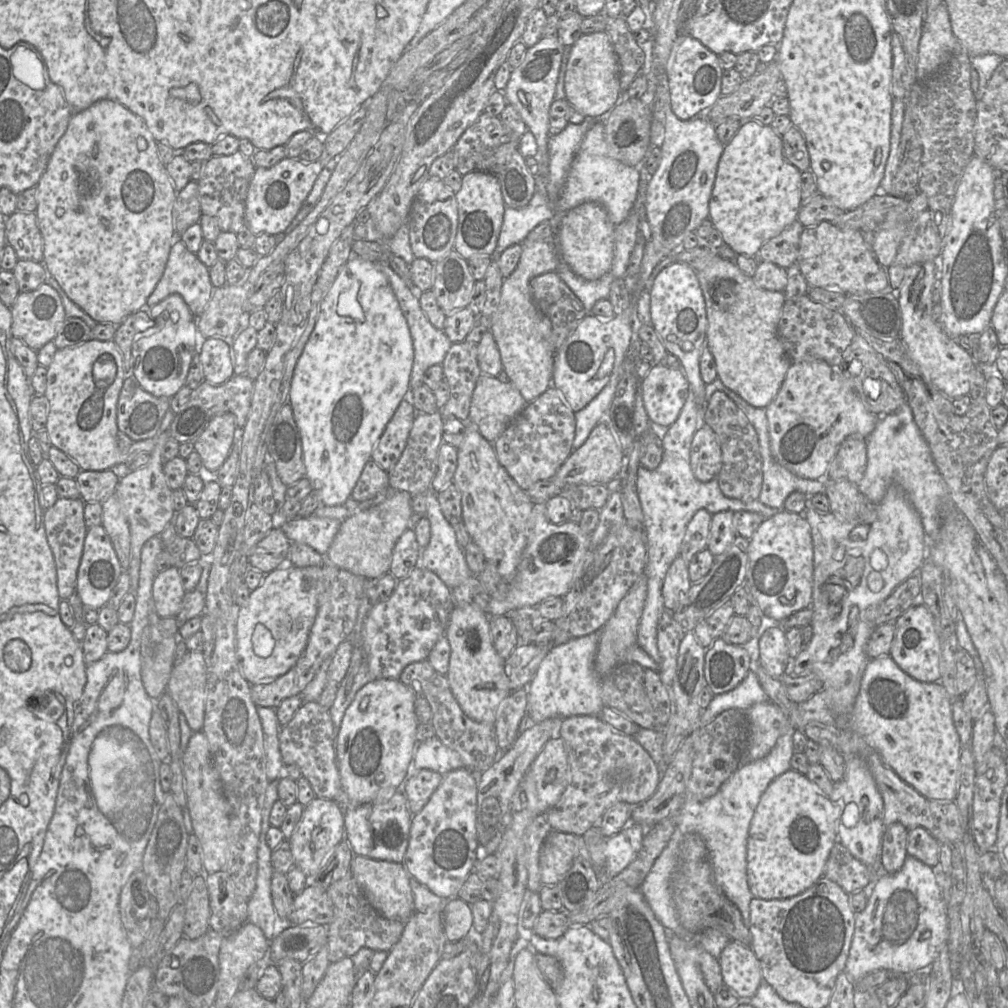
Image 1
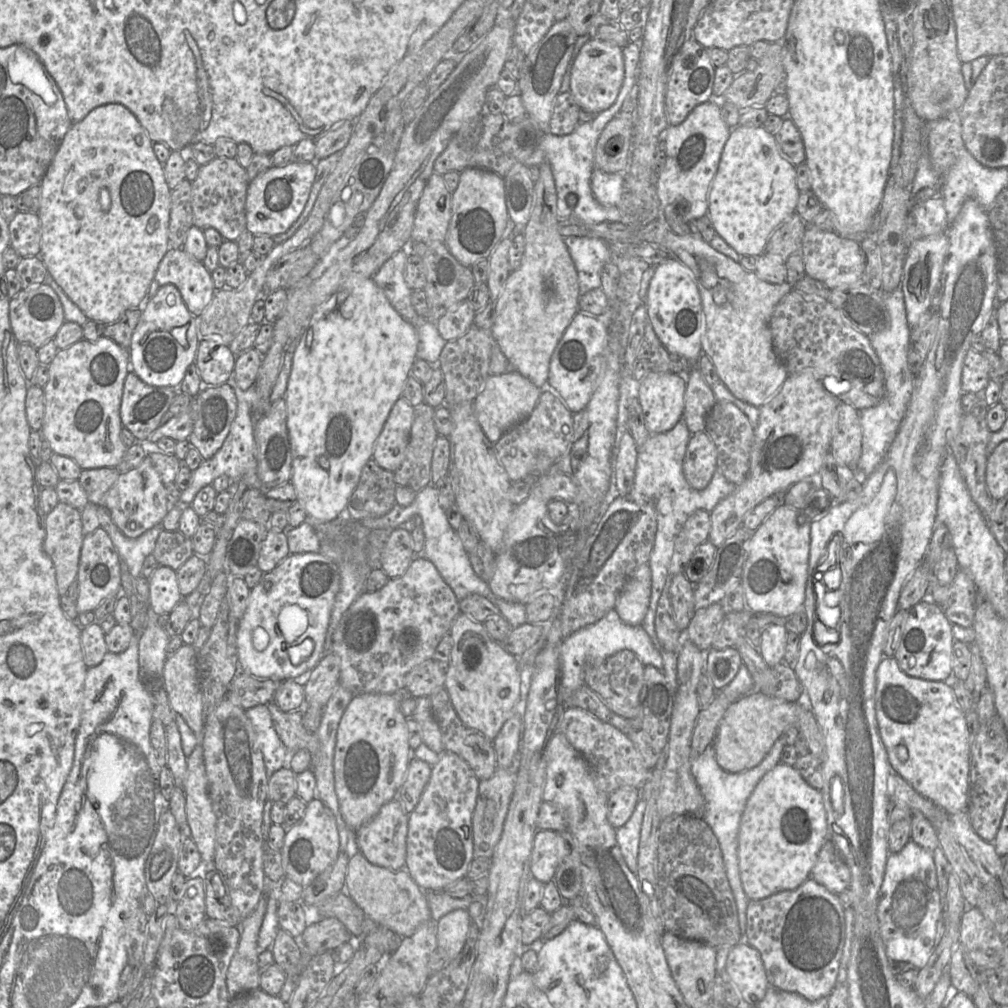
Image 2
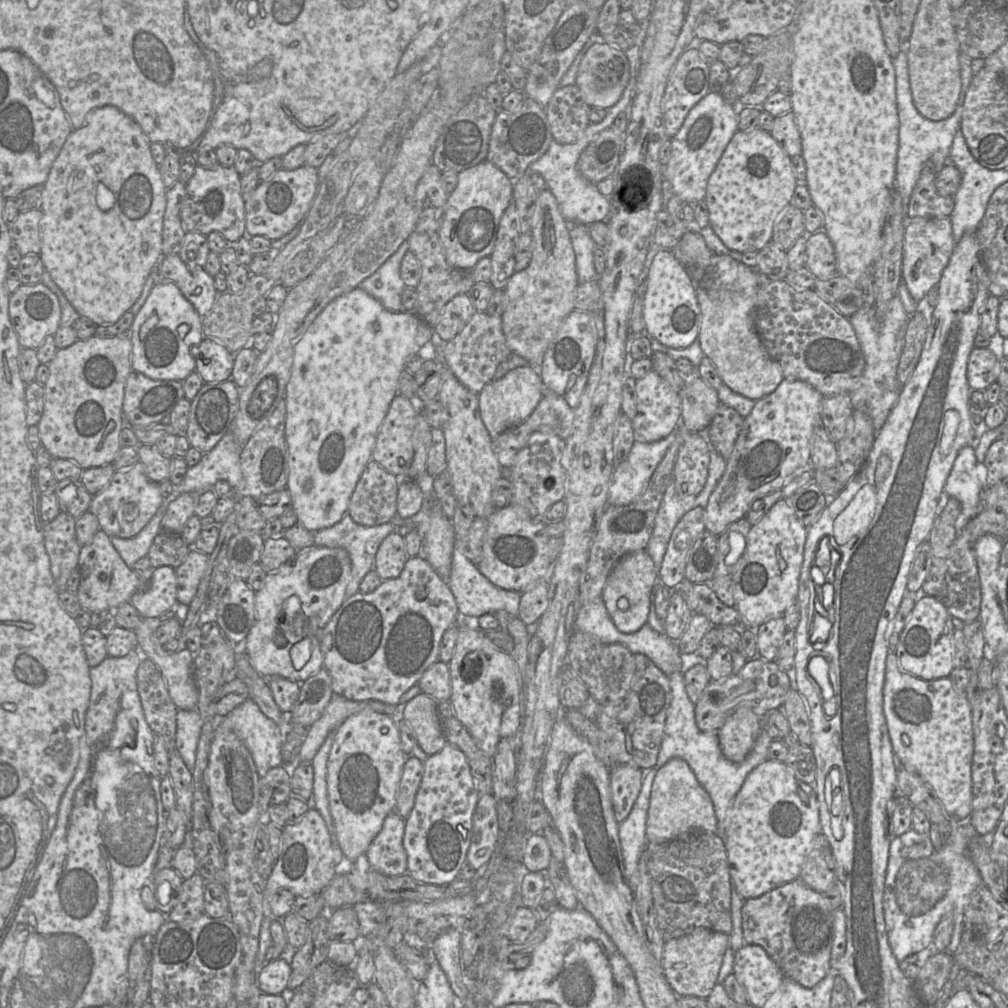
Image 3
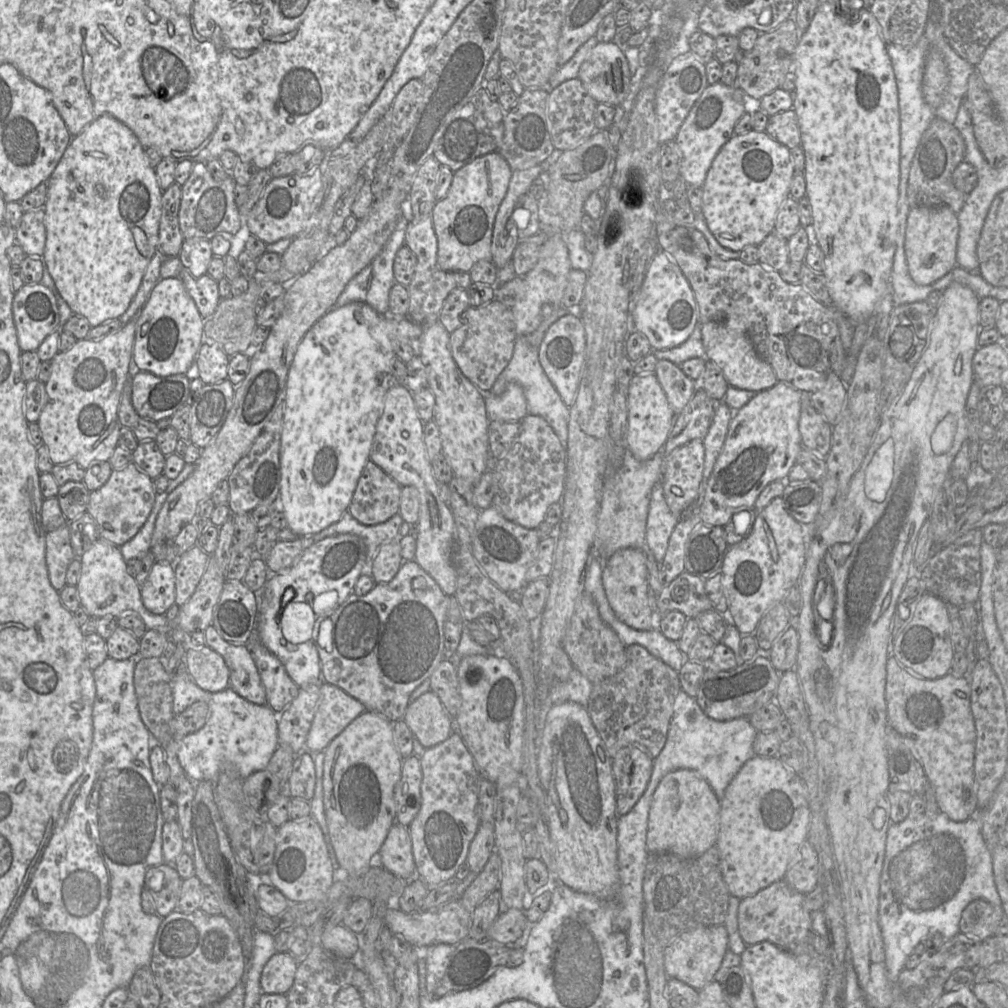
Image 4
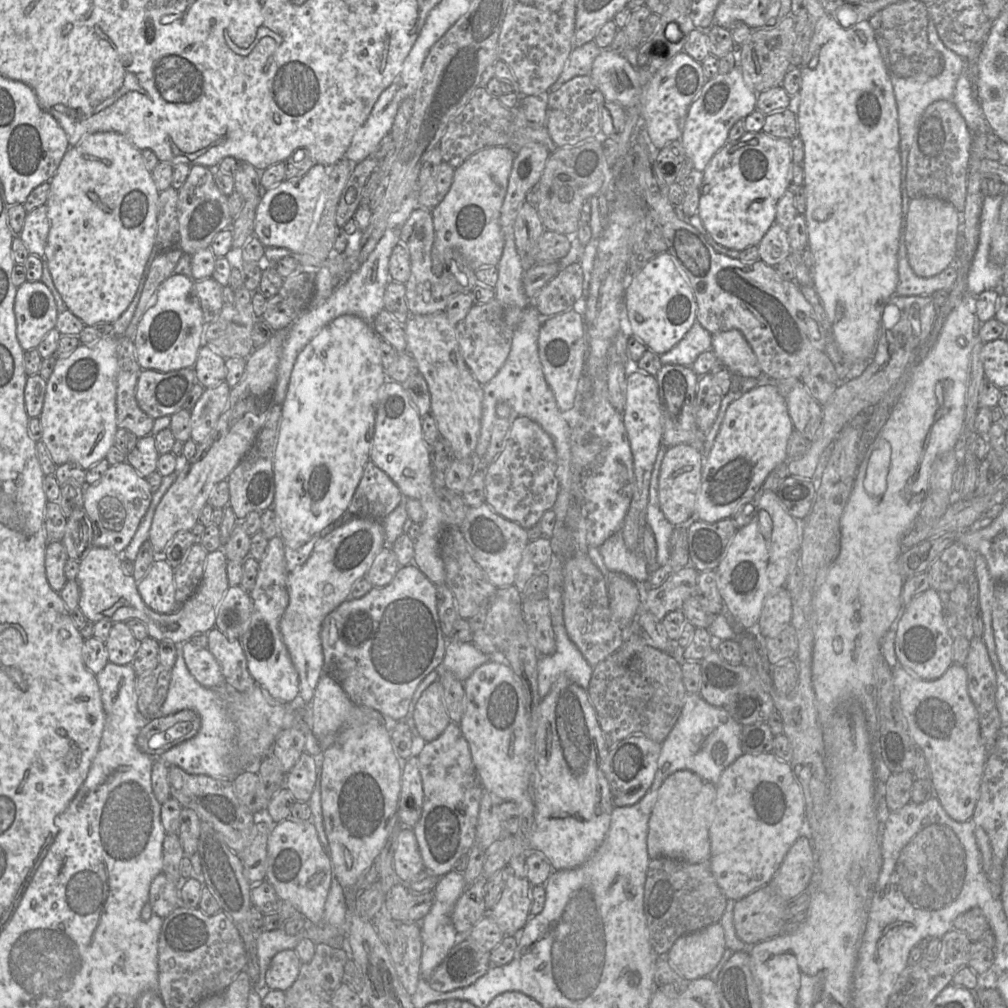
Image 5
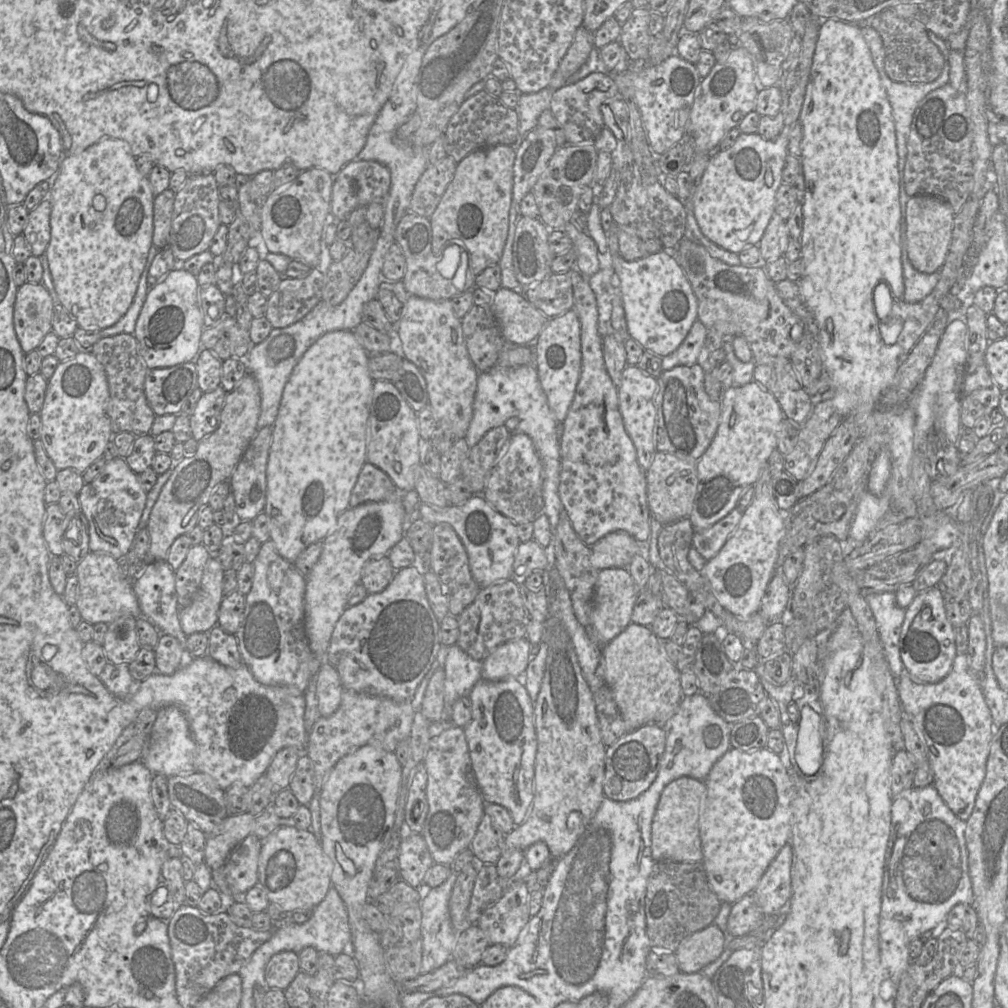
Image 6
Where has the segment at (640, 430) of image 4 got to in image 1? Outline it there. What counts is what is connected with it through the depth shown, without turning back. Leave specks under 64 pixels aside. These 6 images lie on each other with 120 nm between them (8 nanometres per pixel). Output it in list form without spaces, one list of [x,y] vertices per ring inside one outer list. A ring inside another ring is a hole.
[[[650,363],[651,368],[641,379],[644,407],[653,423],[669,427],[686,401],[689,383],[681,369]]]

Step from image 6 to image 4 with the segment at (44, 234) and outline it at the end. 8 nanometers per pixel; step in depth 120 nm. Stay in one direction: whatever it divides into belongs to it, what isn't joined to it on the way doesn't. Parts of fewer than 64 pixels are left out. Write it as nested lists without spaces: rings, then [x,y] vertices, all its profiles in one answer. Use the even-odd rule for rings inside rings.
[[[44,209],[25,211],[20,224],[15,228],[16,243],[28,256],[43,256],[46,244]]]

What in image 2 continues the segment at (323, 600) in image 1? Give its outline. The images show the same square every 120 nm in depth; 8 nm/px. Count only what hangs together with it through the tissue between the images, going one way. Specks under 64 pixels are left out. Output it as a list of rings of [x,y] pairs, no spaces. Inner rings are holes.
[[[239,672],[230,683],[225,697],[247,710],[272,702],[280,682],[283,681],[256,678],[248,673]]]

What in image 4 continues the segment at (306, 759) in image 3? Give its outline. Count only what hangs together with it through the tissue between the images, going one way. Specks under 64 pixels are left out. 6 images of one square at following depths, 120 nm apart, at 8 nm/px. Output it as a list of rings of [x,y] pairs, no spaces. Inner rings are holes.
[[[322,681],[319,703],[306,737],[306,749],[324,751],[328,744],[365,710],[361,702],[341,688]]]

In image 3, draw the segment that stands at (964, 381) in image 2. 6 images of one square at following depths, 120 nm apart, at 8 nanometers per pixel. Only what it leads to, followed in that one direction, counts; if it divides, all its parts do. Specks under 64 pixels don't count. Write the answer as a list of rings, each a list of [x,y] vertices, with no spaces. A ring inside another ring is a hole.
[[[997,343],[992,347],[973,348],[967,364],[967,382],[972,390],[985,391],[1000,374]]]

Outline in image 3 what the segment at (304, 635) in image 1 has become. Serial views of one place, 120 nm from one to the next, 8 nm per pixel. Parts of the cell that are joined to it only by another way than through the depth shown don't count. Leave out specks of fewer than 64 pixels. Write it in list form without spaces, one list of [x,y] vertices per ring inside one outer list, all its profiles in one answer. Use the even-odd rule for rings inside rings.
[[[316,545],[297,550],[295,555],[275,570],[268,572],[261,588],[255,592],[254,623],[241,647],[254,670],[264,678],[279,676],[302,683],[323,667],[320,648],[321,631],[346,599],[345,592],[351,579],[349,554],[342,548]],[[297,596],[301,609],[308,618],[309,635],[295,644],[278,647],[274,636],[279,630],[278,614],[283,602]]]

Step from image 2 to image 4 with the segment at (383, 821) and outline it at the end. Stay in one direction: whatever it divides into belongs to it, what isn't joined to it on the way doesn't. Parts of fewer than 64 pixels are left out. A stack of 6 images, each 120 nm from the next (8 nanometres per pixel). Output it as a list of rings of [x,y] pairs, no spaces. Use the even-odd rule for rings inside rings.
[[[397,822],[391,826],[379,850],[379,861],[382,867],[404,880],[417,877],[408,827]]]

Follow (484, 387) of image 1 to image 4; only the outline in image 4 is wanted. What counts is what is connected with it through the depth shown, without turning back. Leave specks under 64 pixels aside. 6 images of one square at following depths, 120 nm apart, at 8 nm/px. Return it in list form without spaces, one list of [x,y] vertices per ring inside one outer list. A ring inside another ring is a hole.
[[[508,383],[501,395],[483,394],[490,421],[520,422],[528,414],[524,391],[516,383]]]

